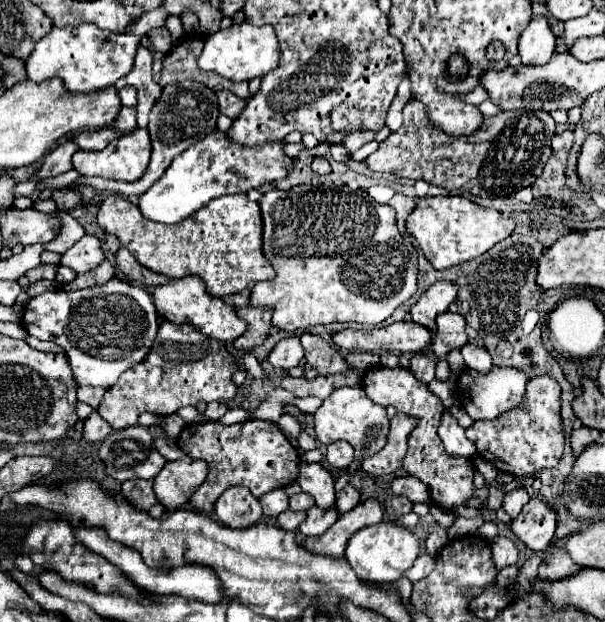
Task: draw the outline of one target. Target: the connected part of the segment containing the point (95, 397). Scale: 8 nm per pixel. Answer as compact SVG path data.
M79 386L77 388L77 399L83 403L89 403L94 410L100 404L105 389L102 387Z

